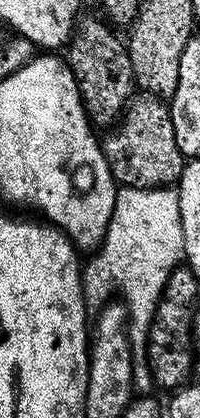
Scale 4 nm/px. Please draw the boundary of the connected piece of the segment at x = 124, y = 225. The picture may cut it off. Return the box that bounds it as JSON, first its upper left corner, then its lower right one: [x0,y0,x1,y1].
[82,188,183,355]

